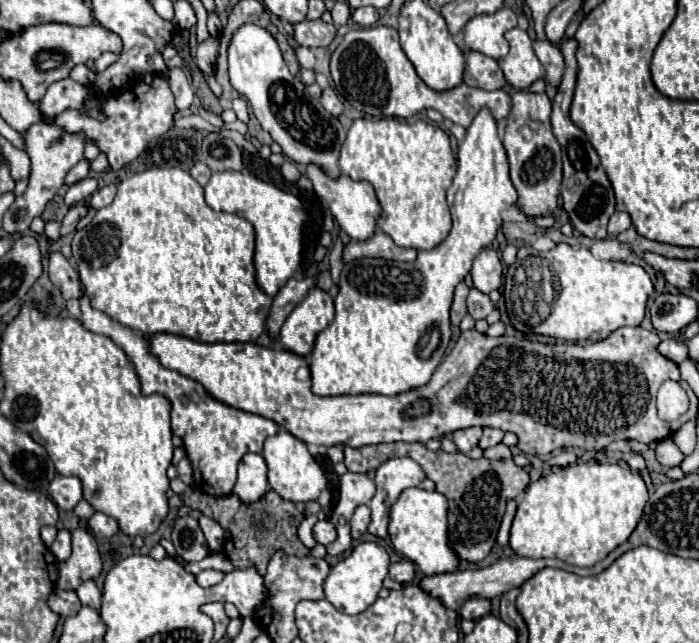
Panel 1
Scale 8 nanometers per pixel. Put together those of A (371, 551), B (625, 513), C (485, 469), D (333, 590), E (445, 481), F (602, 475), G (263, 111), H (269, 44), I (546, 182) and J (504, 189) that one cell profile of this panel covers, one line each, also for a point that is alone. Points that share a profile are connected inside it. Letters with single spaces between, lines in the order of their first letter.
A D
B F
C E
G H
I
J

